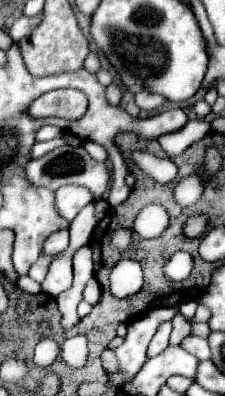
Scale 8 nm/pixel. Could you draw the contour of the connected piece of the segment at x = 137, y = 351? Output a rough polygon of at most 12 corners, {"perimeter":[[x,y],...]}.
{"perimeter":[[155,308],[129,324],[115,350],[119,366],[135,376],[147,360],[149,340],[175,308]]}

